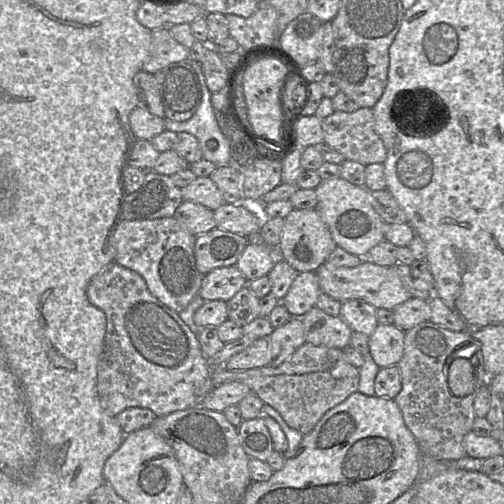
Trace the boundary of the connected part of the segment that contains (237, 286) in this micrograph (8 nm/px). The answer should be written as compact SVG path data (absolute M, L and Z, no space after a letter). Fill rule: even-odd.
M237 266L219 267L204 275L199 295L205 300L229 301L248 284Z

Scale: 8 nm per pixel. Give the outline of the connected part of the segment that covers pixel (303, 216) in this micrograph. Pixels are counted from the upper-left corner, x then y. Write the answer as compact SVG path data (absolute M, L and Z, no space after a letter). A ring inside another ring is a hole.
M293 209L285 218L280 242L279 257L299 272L315 272L337 247L329 229L315 209Z

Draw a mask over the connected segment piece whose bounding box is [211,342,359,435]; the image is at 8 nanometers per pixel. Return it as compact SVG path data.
M305 342L279 366L232 371L215 368L211 379L214 387L233 381L247 385L264 404L273 407L291 428L306 435L328 410L358 390L359 369L347 360L342 349Z

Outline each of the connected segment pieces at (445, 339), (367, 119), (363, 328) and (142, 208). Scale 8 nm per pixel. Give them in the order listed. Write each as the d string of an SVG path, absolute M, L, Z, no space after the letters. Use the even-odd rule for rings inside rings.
M431 321L422 322L405 331L404 352L397 366L402 387L393 400L422 454L439 461L456 461L465 457L463 438L472 431L476 418L474 399L482 386L489 386L479 342L464 330L454 332ZM457 357L468 359L473 366L474 389L465 397L454 396L448 387L448 368Z
M360 107L354 112L334 111L322 119L323 141L341 153L346 160L356 161L364 166L380 163L386 159L386 148L375 130L372 108Z
M346 300L341 303L340 316L352 331L370 336L378 325L376 311L364 300Z
M146 171L142 186L124 196L121 220L172 217L183 200L180 188L172 182L170 176Z

